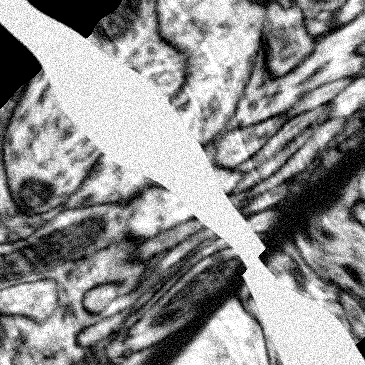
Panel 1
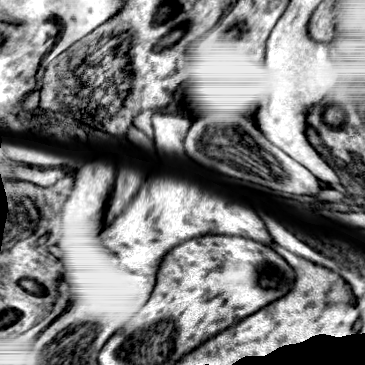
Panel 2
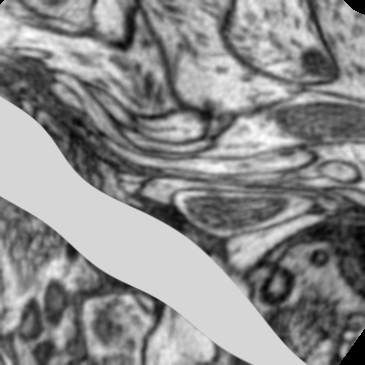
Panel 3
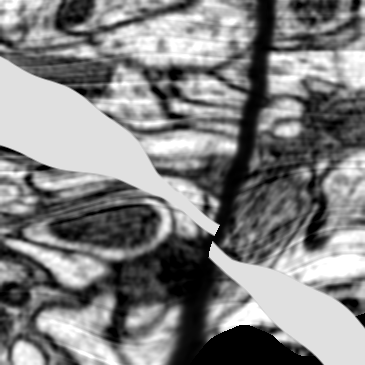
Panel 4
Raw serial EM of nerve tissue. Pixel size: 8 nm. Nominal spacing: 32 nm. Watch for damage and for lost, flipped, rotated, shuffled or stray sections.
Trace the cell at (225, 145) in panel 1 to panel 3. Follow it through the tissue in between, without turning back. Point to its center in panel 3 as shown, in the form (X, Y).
(181, 126)

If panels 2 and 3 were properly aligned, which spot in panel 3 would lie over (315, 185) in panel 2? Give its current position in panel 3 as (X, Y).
(308, 205)

